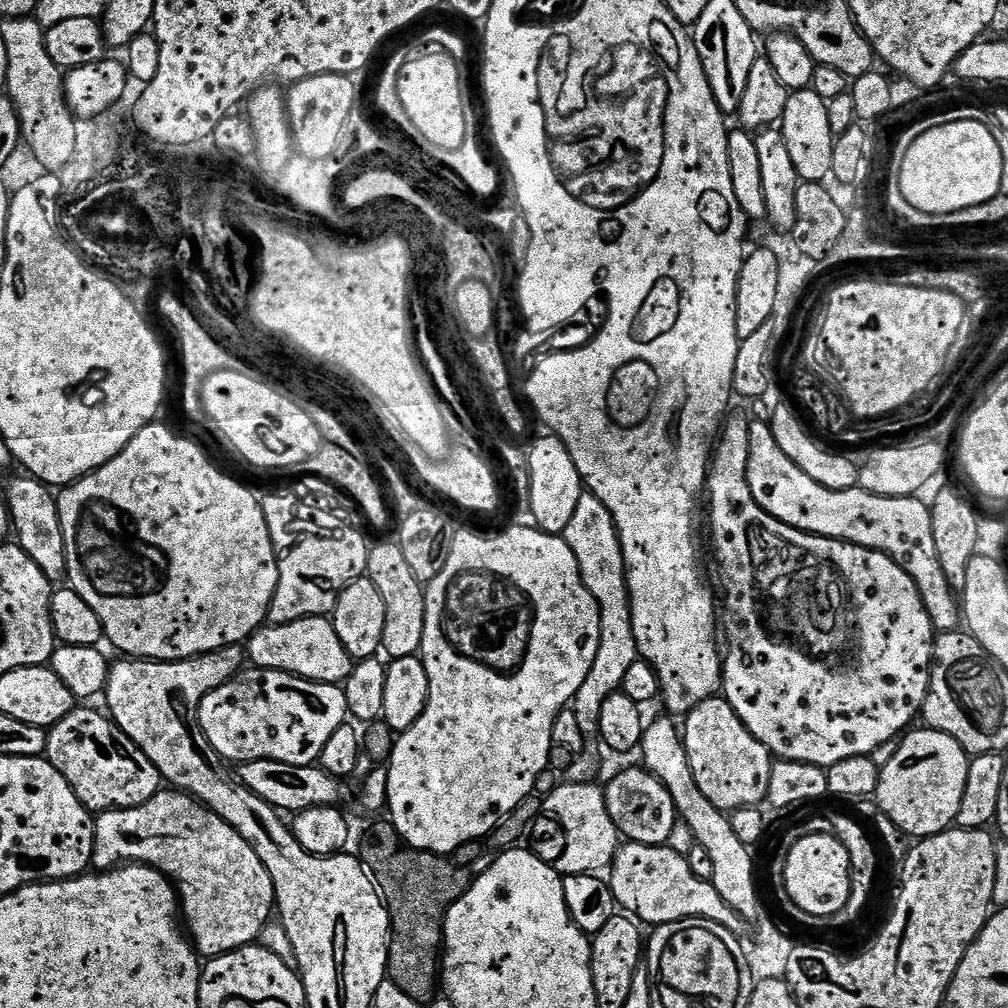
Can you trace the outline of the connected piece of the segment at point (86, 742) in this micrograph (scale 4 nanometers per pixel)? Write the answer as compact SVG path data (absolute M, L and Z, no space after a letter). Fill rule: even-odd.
M92 706L73 708L66 718L62 718L62 722L58 722L48 732L47 760L58 770L58 774L62 774L62 778L66 778L66 782L70 782L70 790L74 790L76 797L93 814L126 810L150 802L150 798L154 798L162 788L160 771L111 718L103 711L95 712L88 707Z

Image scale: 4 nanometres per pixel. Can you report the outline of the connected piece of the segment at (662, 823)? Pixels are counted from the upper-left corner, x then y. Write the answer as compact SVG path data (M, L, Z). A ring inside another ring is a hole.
M640 766L628 768L625 772L618 773L603 791L606 810L625 841L634 844L667 845L671 832L678 825L678 817L674 798L670 798L670 790L662 786L658 777Z

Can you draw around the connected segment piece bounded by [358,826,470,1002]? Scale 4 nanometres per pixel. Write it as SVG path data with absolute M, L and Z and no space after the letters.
M391 826L370 829L360 844L358 856L387 906L388 917L392 923L392 939L388 942L387 979L410 998L421 1002L431 1001L437 995L438 973L442 968L440 959L444 942L444 915L448 913L454 902L458 902L458 898L462 898L462 894L466 894L470 875L468 876L466 869L459 868L452 861L455 859L410 847Z

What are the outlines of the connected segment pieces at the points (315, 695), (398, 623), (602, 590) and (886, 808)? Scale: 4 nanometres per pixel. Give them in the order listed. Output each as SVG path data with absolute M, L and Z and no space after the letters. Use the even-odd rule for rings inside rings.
M253 667L252 672L248 671L241 671L210 694L206 694L206 698L202 698L198 719L204 737L208 739L209 749L221 761L236 760L240 764L273 760L299 768L315 765L322 750L326 750L326 742L330 742L334 730L341 728L349 719L343 687L338 684L319 684L278 670Z
M373 543L368 550L367 576L386 602L386 630L382 630L382 652L385 657L397 660L415 656L422 646L422 630L426 626L425 585L414 578L399 543Z
M581 491L578 506L562 535L566 546L574 550L574 558L578 558L578 570L582 574L582 582L586 590L594 594L594 602L598 602L600 611L598 654L594 654L594 666L590 666L590 674L586 674L586 682L578 686L578 694L570 705L570 709L577 716L578 727L584 737L596 738L600 734L598 718L602 714L602 702L606 702L610 694L623 689L626 674L640 655L638 646L634 642L628 571L624 565L624 555L618 530L614 526L614 518L610 510L606 510L606 506L598 502L594 493Z
M920 726L917 732L911 732L895 745L896 753L888 761L883 761L874 800L875 803L880 803L879 811L887 815L891 822L896 823L901 831L911 838L936 836L956 824L958 809L962 806L962 794L966 794L970 756L959 742L950 738L950 734L942 734L927 726Z

